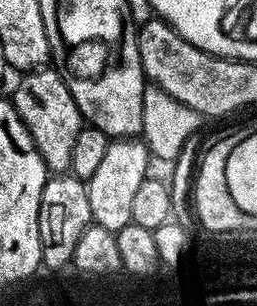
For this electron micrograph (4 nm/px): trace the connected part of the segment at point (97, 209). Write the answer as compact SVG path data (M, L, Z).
M141 138L115 139L108 145L108 153L96 168L96 173L85 180L88 189L88 206L92 209L92 220L97 226L117 233L124 225L132 222L132 201L136 201L136 193L140 185L148 177L146 171L152 164L149 147Z

